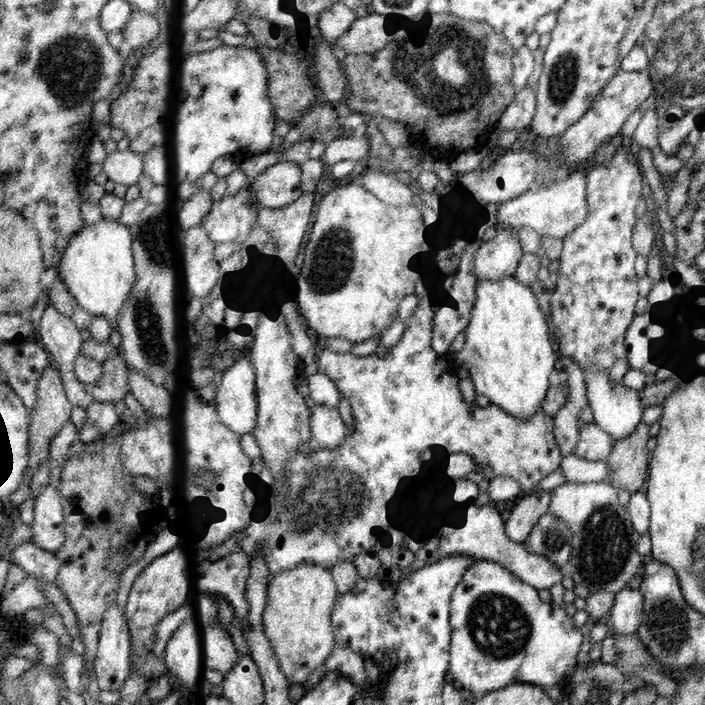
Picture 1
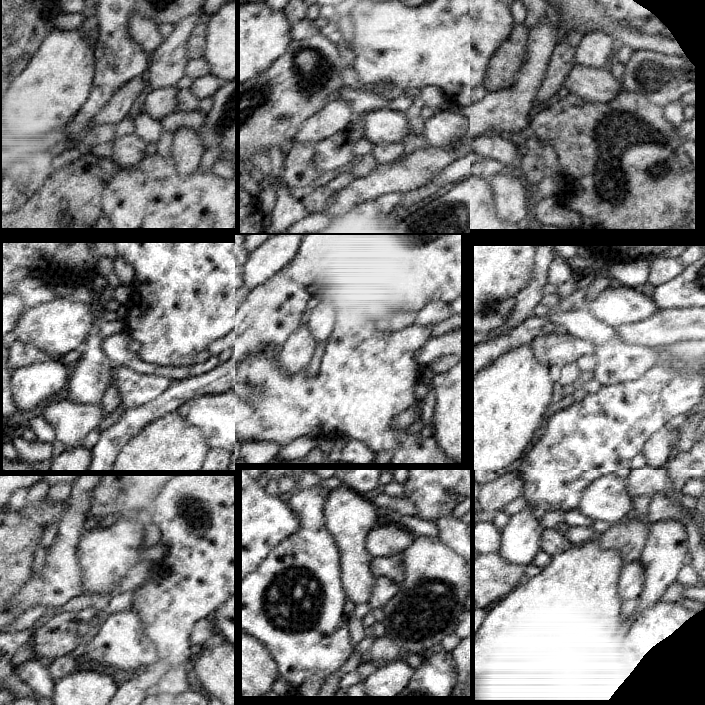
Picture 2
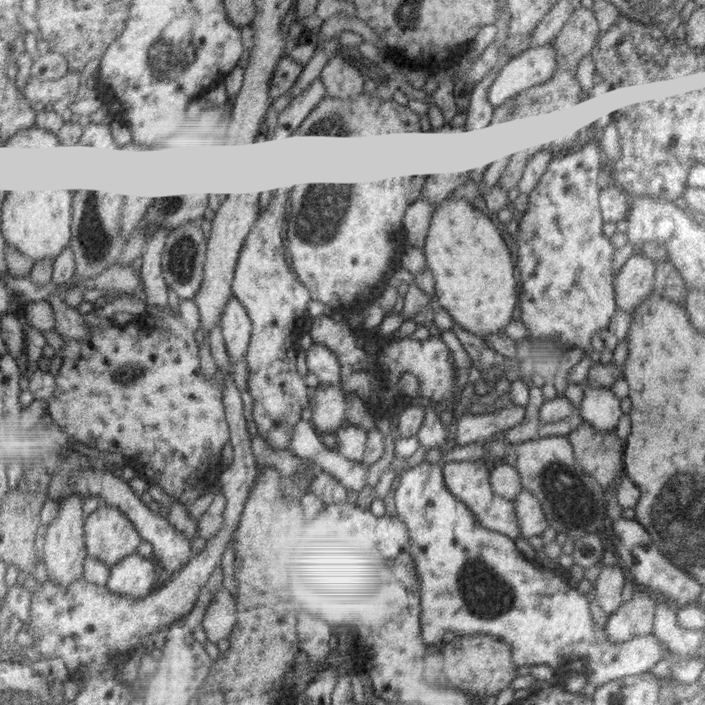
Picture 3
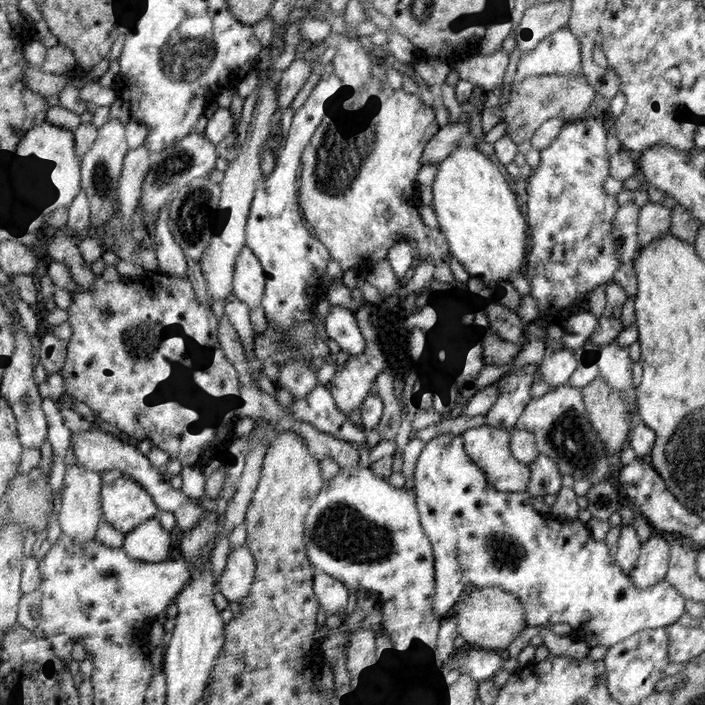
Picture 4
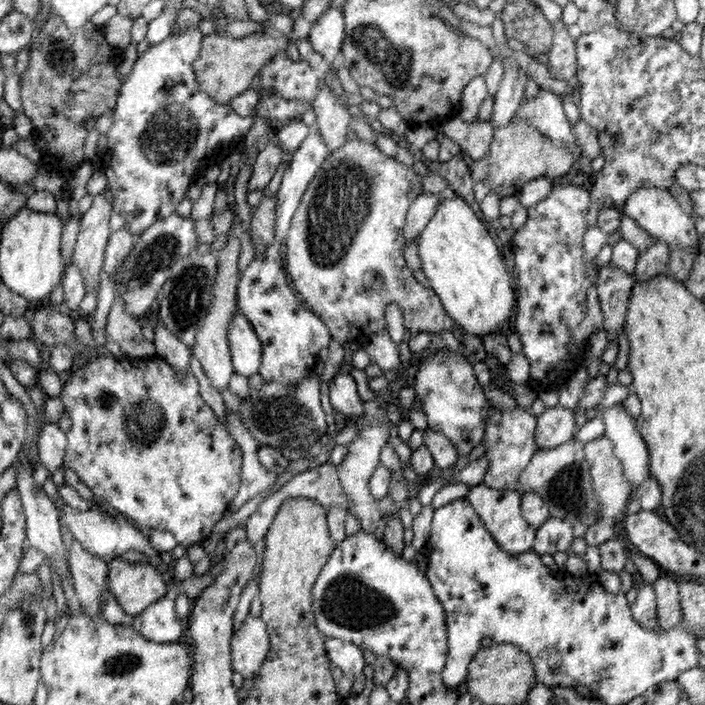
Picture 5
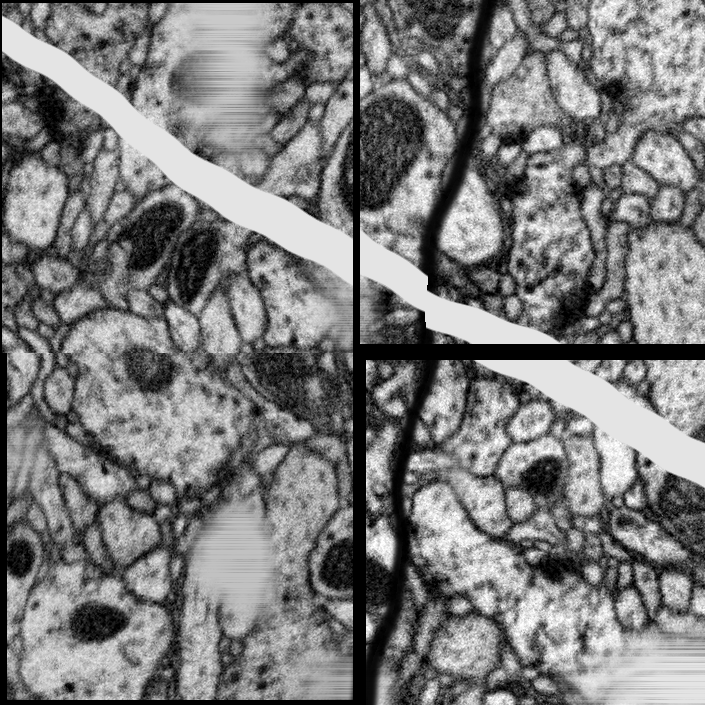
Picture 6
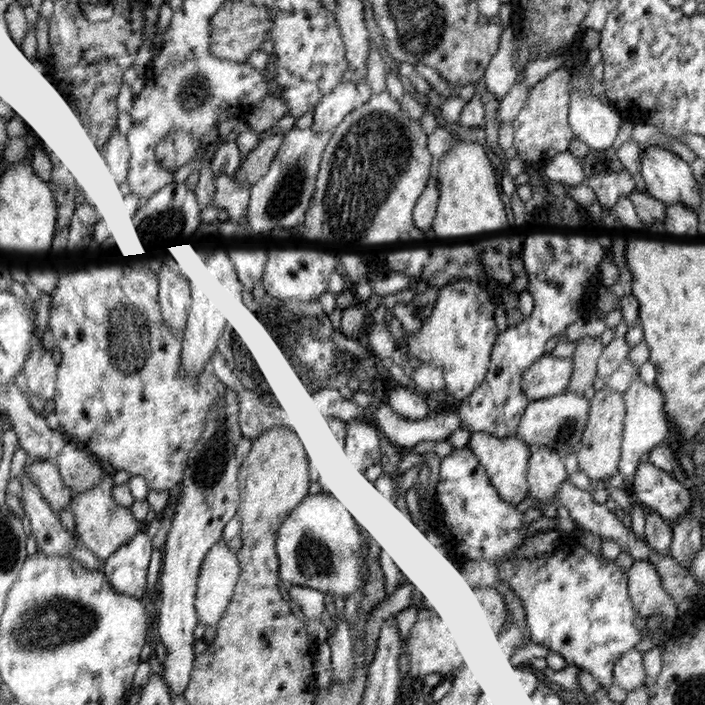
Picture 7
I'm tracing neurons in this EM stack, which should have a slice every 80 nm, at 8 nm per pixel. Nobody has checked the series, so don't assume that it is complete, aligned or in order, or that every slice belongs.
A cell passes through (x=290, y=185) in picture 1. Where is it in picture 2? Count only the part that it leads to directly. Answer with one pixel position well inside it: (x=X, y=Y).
(x=443, y=129)

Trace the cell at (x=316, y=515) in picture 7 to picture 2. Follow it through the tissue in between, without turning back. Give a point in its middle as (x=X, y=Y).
(x=217, y=537)

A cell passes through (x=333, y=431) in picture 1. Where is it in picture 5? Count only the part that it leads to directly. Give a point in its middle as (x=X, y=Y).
(x=355, y=471)

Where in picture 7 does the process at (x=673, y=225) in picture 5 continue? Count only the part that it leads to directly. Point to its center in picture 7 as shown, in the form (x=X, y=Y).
(x=666, y=178)

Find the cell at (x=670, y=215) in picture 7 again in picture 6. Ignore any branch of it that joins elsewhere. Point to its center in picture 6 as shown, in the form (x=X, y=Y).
(x=668, y=207)

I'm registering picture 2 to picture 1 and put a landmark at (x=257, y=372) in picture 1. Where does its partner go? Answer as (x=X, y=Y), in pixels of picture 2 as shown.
(x=292, y=256)

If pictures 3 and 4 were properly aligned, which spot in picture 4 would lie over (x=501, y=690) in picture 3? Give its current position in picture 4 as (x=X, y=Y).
(x=519, y=647)

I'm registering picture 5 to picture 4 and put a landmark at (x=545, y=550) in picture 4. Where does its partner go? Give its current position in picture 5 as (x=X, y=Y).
(x=559, y=608)

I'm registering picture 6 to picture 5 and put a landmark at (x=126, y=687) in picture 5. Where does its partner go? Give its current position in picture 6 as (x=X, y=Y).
(x=111, y=645)

